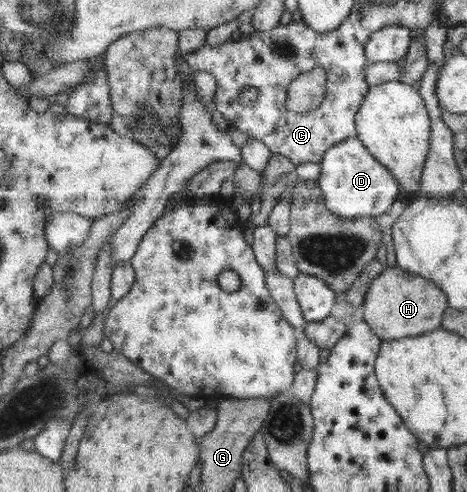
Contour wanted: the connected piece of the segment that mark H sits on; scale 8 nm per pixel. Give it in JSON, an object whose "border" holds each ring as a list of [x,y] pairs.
{"border":[[[386,266],[383,273],[372,281],[363,305],[365,321],[372,330],[376,330],[380,338],[386,341],[398,340],[406,336],[420,336],[440,328],[444,320],[444,312],[448,308],[448,298],[434,282],[422,276],[414,276],[400,266]]]}

